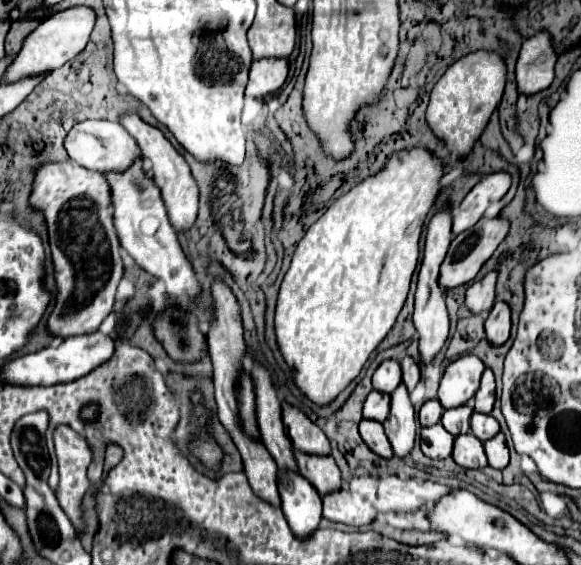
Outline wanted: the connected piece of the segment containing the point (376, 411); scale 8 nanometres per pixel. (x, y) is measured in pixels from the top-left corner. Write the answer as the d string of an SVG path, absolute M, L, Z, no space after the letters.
M370 391L364 403L364 417L382 423L388 417L388 411L390 411L390 395L380 391Z

